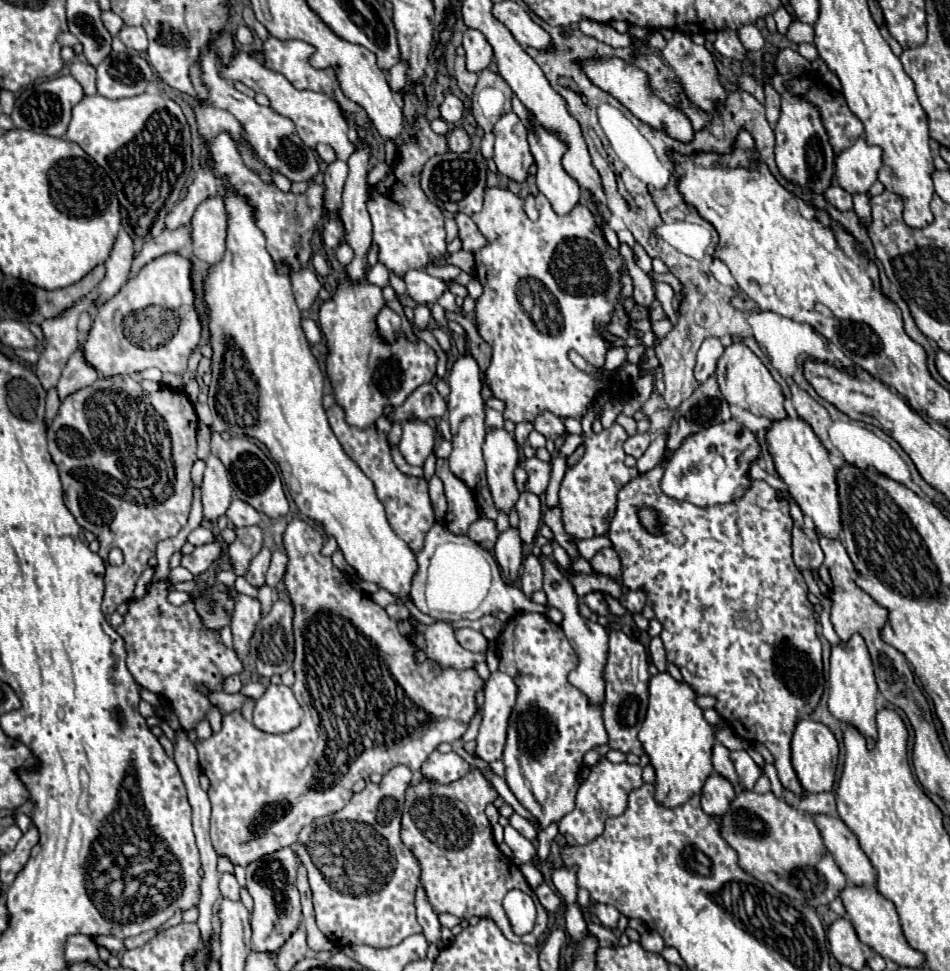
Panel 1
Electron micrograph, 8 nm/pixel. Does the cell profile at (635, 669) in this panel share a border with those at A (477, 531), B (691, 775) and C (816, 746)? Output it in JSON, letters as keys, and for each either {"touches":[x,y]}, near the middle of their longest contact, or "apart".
{"A":"apart","B":{"touches":[644,717]},"C":"apart"}

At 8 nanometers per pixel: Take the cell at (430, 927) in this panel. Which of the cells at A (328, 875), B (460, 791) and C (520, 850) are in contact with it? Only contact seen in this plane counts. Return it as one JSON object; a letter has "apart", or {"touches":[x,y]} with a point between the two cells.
{"A":{"touches":[415,910]},"B":{"touches":[428,899]},"C":"apart"}

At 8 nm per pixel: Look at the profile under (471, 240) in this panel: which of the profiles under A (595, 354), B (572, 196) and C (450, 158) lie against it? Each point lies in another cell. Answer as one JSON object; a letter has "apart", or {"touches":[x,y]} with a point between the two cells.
{"A":{"touches":[481,233]},"B":"apart","C":{"touches":[463,213]}}

